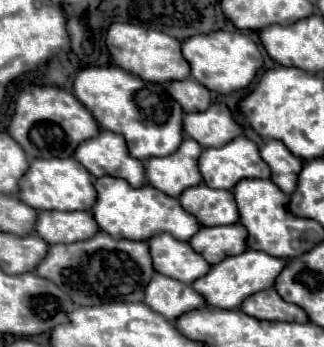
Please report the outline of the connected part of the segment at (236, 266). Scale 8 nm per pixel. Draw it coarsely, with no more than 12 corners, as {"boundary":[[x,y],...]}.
{"boundary":[[246,249],[192,287],[218,309],[274,287],[286,259]]}

